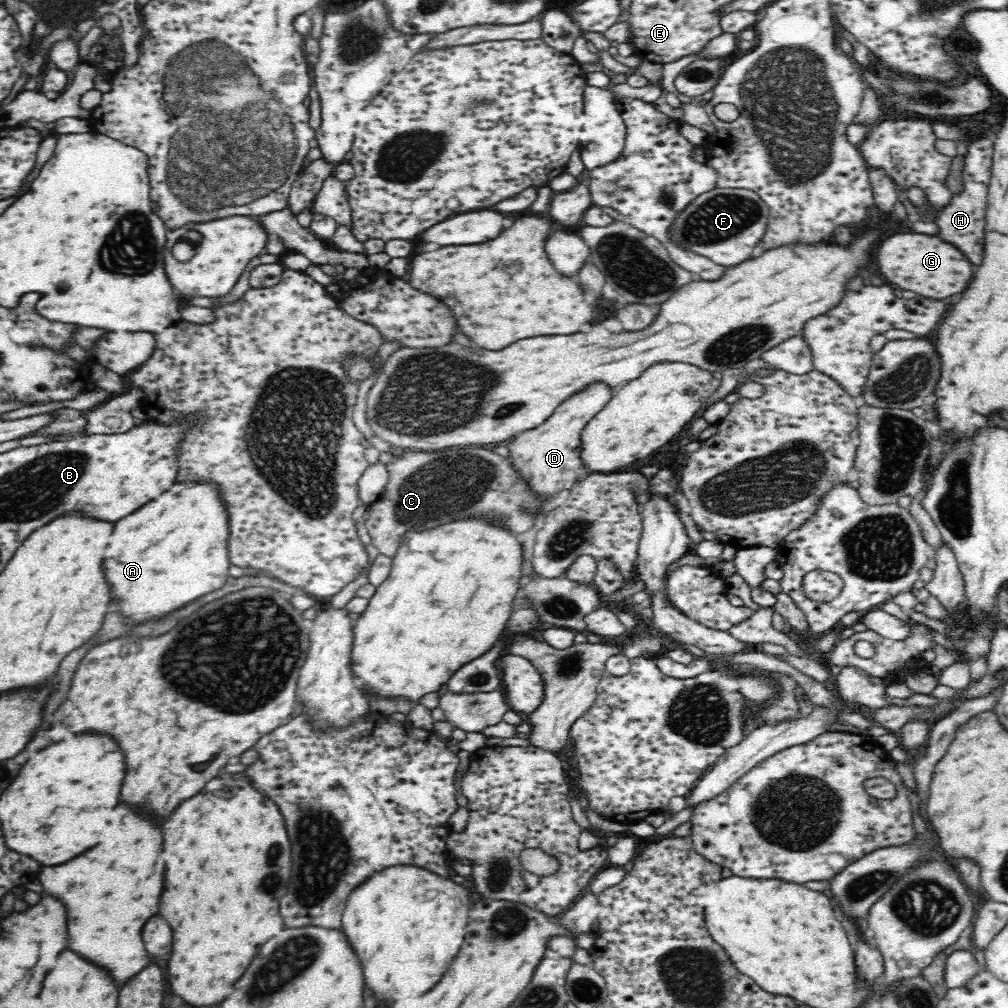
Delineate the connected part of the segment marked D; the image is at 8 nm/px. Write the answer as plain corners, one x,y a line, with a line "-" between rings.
590,382
588,388
582,388
574,396
563,400
544,424
521,432
508,442
511,451
508,458
526,477
526,482
530,483
534,491
551,498
564,488
572,488
578,480
592,473
583,463
581,434
589,420
610,402
613,392
614,389
606,382

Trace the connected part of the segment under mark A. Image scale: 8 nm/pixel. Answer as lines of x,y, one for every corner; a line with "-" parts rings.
210,479
176,481
168,492
158,496
158,500
150,500
150,504
144,504
138,508
138,512
118,520
114,534
116,544
110,546
112,558
108,558
104,566
114,594
118,594
118,598
124,602
120,610
136,622
160,618
182,608
188,604
188,600
218,590
225,583
231,565
228,550
229,520
230,511
226,499
222,497
220,483

